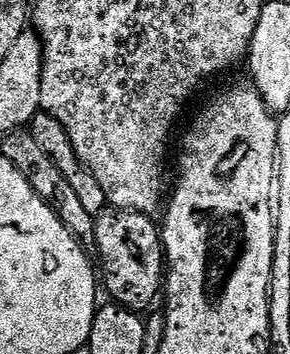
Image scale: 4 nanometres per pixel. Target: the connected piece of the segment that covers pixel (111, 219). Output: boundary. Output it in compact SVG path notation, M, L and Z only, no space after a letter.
M106 209L96 216L95 241L97 242L95 254L101 258L99 263L99 279L109 290L109 295L118 307L126 307L128 311L145 313L145 310L156 301L157 295L163 291L163 276L167 271L165 262L165 248L161 245L161 232L154 216L144 215L138 211L122 211L120 209Z

